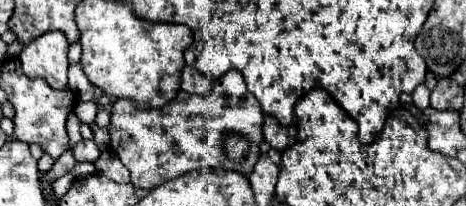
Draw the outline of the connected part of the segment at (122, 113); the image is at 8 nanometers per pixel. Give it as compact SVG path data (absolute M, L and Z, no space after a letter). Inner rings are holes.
M231 70L229 74L213 82L213 92L209 98L181 90L177 98L167 106L163 106L161 110L141 110L127 100L115 100L115 104L111 106L109 138L113 152L131 172L131 184L135 188L151 190L161 182L167 182L197 168L237 170L239 174L249 176L261 154L259 150L259 144L263 142L261 128L263 128L263 112L257 100L253 98L253 94L249 94L241 74L237 70ZM227 132L247 136L251 148L245 162L241 164L231 162L223 154L223 138Z

